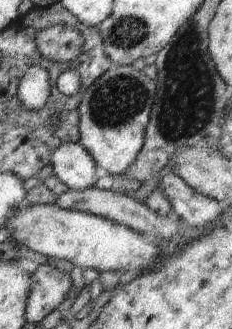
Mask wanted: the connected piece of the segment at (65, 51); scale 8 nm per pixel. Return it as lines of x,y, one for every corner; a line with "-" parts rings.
63,23
43,27
39,33
34,34
34,40
41,57
61,63
77,59
85,43
79,31

